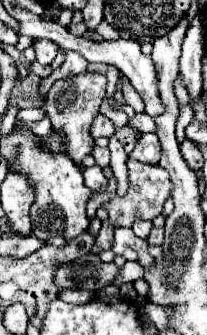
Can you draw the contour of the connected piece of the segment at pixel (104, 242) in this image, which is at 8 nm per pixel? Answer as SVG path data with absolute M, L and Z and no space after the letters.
M102 220L102 228L100 228L100 234L96 236L96 244L92 248L94 254L100 254L102 250L110 250L112 248L112 242L114 242L114 226L108 222L108 220Z

